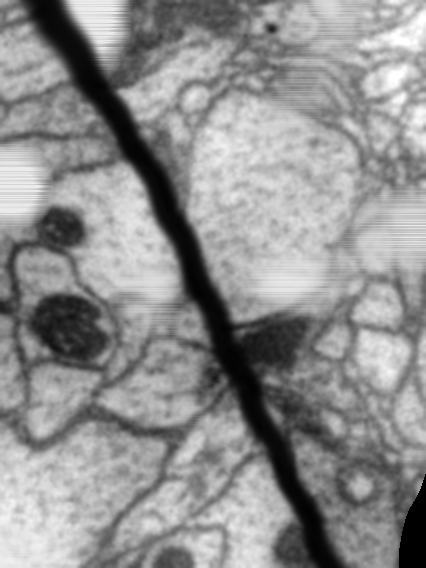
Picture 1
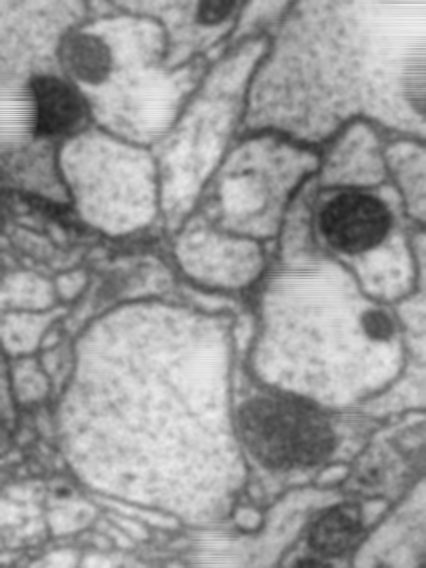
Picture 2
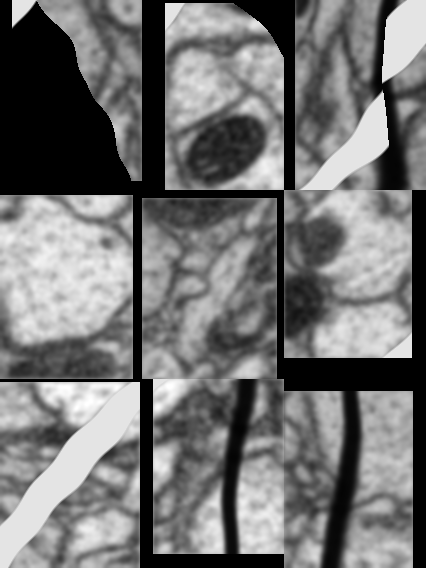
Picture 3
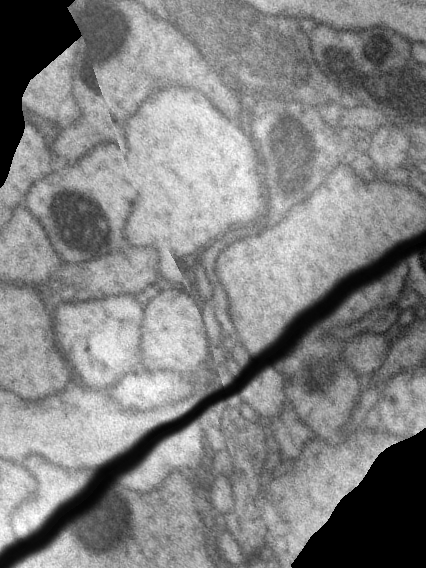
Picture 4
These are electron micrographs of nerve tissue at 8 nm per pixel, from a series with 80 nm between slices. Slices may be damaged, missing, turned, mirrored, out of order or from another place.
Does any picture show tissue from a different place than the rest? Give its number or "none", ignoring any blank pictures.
none

